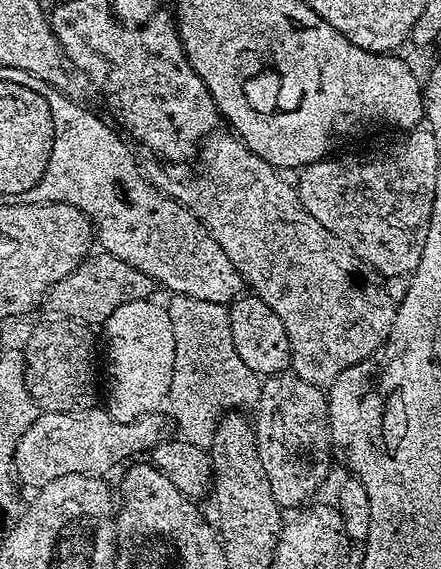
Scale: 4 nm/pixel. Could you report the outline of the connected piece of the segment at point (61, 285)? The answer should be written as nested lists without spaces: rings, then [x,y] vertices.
[[[104,251],[90,255],[73,269],[71,275],[64,276],[55,283],[47,294],[47,306],[56,316],[81,321],[91,327],[104,324],[124,303],[148,300],[156,282],[135,267]]]

